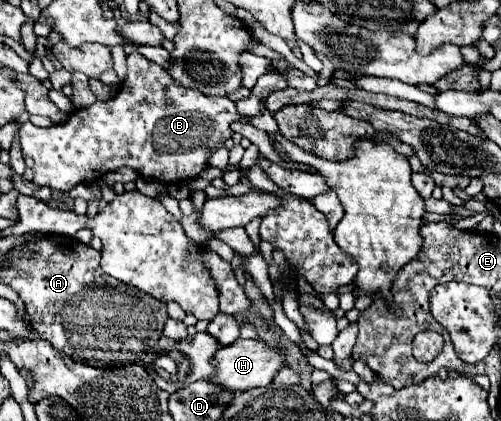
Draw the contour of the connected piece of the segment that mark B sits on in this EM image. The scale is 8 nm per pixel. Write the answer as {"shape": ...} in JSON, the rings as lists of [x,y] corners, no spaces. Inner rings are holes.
{"shape":[[[134,50],[128,56],[128,78],[122,88],[104,102],[94,102],[88,108],[74,110],[64,124],[52,124],[48,128],[24,122],[20,126],[20,150],[22,156],[34,156],[34,182],[60,192],[70,192],[76,184],[90,184],[100,180],[106,172],[128,166],[146,180],[158,180],[162,184],[188,182],[208,166],[208,156],[214,148],[222,146],[232,136],[230,124],[240,120],[236,106],[226,96],[206,96],[192,88],[182,88],[166,68],[144,58]]]}

